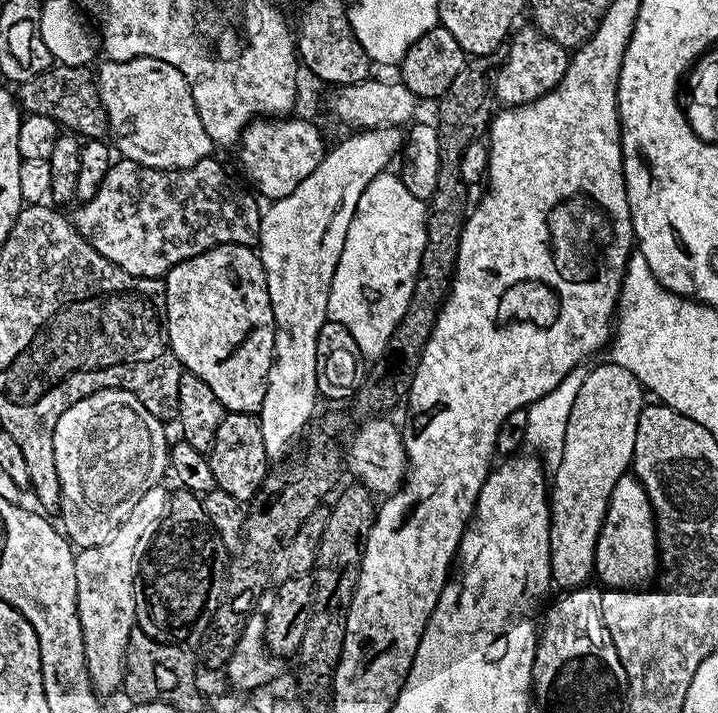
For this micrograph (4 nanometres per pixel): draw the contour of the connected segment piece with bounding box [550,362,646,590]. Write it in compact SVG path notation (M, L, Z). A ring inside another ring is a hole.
M603 362L595 368L589 367L586 378L582 382L582 390L578 390L578 398L574 398L574 406L570 406L570 422L566 422L566 442L562 462L554 470L550 480L550 562L555 587L560 590L579 588L589 583L596 562L596 543L602 530L602 522L606 518L608 499L618 482L629 471L634 454L634 438L638 434L638 418L646 403L645 389L641 388L638 378L630 374L622 366L611 362Z

